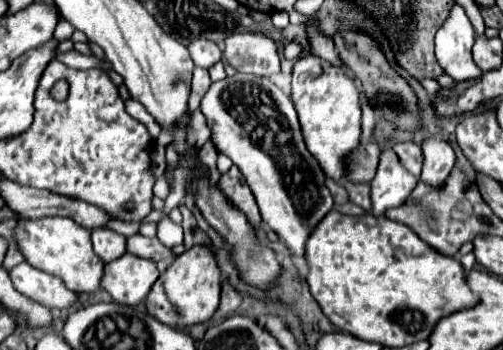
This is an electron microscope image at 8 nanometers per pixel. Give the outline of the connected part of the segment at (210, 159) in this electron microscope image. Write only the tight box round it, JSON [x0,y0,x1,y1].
[197,139,221,185]

